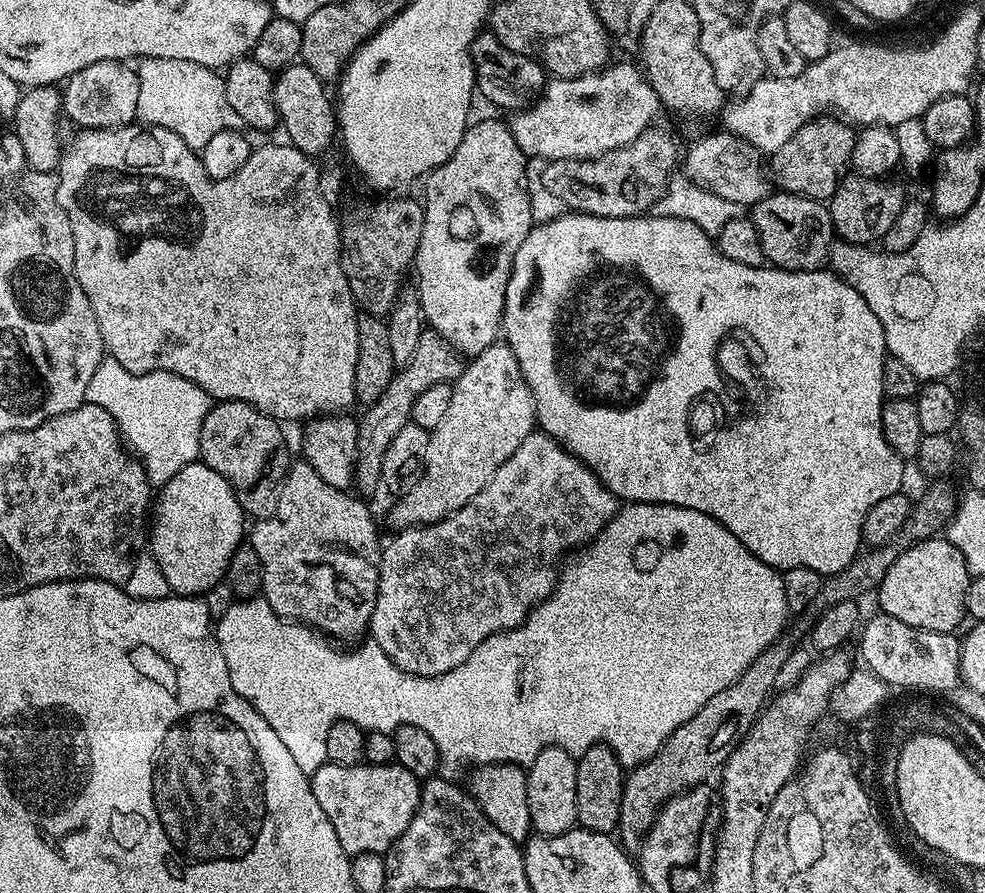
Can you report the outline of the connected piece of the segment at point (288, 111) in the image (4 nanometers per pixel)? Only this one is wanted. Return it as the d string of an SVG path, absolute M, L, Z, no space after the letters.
M302 62L292 64L288 68L281 68L275 77L274 106L278 110L280 119L279 127L284 127L287 143L302 150L307 156L319 157L319 152L324 152L338 136L338 121L333 97L328 97L325 81L310 70Z

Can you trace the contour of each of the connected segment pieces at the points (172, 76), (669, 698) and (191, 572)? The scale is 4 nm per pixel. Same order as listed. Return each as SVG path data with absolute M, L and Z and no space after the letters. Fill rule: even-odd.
M144 58L139 61L136 77L137 117L145 125L165 128L178 134L178 138L182 138L182 142L186 142L191 148L204 148L206 142L210 142L210 138L214 138L214 134L218 134L220 130L241 127L238 114L234 114L234 110L230 110L230 102L226 102L224 81L219 71L185 60Z
M625 503L617 511L616 517L596 535L596 539L579 549L572 558L569 564L567 561L563 565L552 595L535 605L520 627L512 628L509 632L494 633L486 638L486 642L482 642L482 646L478 646L478 650L474 650L474 654L470 654L470 658L466 658L466 662L454 666L454 670L446 670L446 674L441 676L398 674L396 663L375 642L367 642L368 644L354 649L353 652L343 652L342 649L335 648L340 646L330 642L329 637L309 628L307 624L298 624L278 615L270 602L264 600L263 595L237 599L230 606L230 610L226 610L226 614L222 614L222 618L215 621L214 631L226 658L234 690L239 696L246 698L246 702L250 702L250 706L254 706L254 710L258 710L258 714L266 718L266 722L270 722L270 730L274 730L274 734L282 738L286 750L290 750L294 757L294 762L298 762L298 767L309 774L316 772L318 766L329 763L326 738L330 726L334 726L334 722L339 720L354 722L368 732L393 733L403 724L418 726L418 730L426 730L426 734L434 738L441 761L445 765L453 764L456 768L464 768L467 764L527 766L534 762L534 758L538 758L538 754L542 754L544 748L561 748L579 758L596 744L603 744L613 749L624 770L631 770L660 751L666 738L670 738L670 734L674 734L678 726L690 722L690 718L694 718L694 714L698 714L698 710L702 710L702 706L706 706L706 702L710 702L710 698L714 698L718 690L726 690L726 686L733 684L768 647L777 643L781 639L780 631L787 626L790 619L783 575L759 560L750 550L746 550L746 546L742 546L742 542L738 542L738 538L734 538L734 534L730 534L726 526L698 510L669 504Z
M202 462L187 464L170 478L170 482L159 485L154 496L154 523L150 528L150 555L158 562L169 589L177 596L200 596L207 594L215 584L225 579L230 558L246 540L246 513L238 502L230 482L222 478L210 466Z

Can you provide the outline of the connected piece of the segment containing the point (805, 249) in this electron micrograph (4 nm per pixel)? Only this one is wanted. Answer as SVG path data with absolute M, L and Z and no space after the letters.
M772 190L757 204L751 205L750 219L754 222L754 230L758 230L758 242L762 244L764 259L771 267L784 268L787 272L819 272L829 263L830 253L834 248L834 243L832 244L834 233L832 215L828 213L827 203L789 192Z

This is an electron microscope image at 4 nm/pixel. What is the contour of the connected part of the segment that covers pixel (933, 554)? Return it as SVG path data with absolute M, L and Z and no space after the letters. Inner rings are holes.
M947 538L915 541L903 549L894 566L886 570L886 578L882 578L878 589L879 611L890 618L898 618L898 622L906 622L906 626L955 633L956 627L966 620L964 603L969 579L962 550Z

